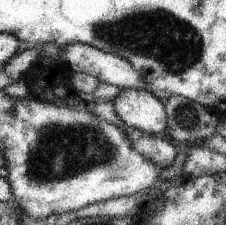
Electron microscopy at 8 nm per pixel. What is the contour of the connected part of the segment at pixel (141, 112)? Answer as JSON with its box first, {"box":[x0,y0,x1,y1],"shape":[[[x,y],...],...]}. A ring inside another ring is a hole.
{"box":[112,88,166,135],"shape":[[[125,88],[112,102],[123,125],[131,128],[136,135],[163,135],[166,127],[164,102],[150,91]]]}

